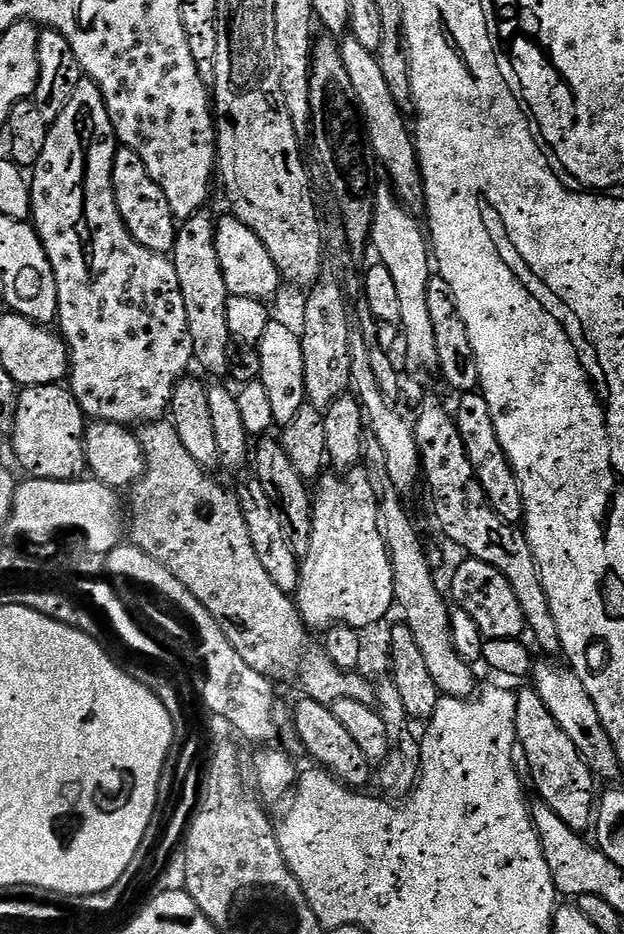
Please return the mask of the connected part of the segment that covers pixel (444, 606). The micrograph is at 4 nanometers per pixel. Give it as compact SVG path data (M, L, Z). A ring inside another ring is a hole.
M388 490L388 493L379 497L381 506L380 510L380 531L384 534L384 541L388 547L388 553L392 559L392 569L394 570L394 594L396 595L395 603L398 608L404 611L402 616L403 623L408 625L410 633L414 636L415 645L418 646L422 657L426 662L430 675L434 678L434 686L440 694L444 696L459 696L468 698L477 691L476 676L473 665L468 664L462 657L456 655L452 648L452 631L450 630L450 604L440 593L440 588L436 585L436 580L432 577L434 566L428 560L429 549L424 548L424 540L420 537L418 529L412 525L412 516L404 509L401 493L395 490Z

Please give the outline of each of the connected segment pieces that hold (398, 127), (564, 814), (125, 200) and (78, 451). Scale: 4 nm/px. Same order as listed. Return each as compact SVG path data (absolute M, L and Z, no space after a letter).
M351 34L345 35L340 40L340 53L342 63L346 65L346 71L350 74L350 82L354 86L356 101L360 107L360 113L364 116L364 127L368 133L368 140L372 143L372 150L381 169L388 171L387 179L394 189L396 196L404 207L409 210L423 209L424 179L420 163L416 157L416 142L410 131L410 124L404 121L401 105L397 104L394 94L390 94L390 86L386 86L386 78L382 74L382 66L378 66L376 53L366 50L358 38Z
M525 686L516 692L516 742L519 751L524 751L524 760L528 763L528 772L532 775L532 784L536 787L539 799L550 806L570 830L581 834L587 833L594 824L594 809L598 804L596 787L598 781L592 775L590 766L578 754L574 742L558 726L554 714L546 710L546 702L538 695L535 688Z
M117 147L112 167L114 182L114 198L118 202L118 210L122 214L122 222L126 230L146 250L151 252L171 253L176 244L176 229L178 221L170 210L170 202L166 202L166 194L162 194L162 186L150 178L150 170L142 162L142 158L134 148Z
M63 383L21 387L16 398L12 452L33 480L74 480L85 471L86 417Z

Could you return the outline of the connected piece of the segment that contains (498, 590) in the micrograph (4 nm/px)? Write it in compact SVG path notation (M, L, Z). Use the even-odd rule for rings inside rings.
M464 558L452 576L452 596L459 607L462 607L478 622L478 630L484 640L494 638L521 639L525 635L526 625L522 606L518 606L518 597L514 594L514 586L494 566L481 560Z

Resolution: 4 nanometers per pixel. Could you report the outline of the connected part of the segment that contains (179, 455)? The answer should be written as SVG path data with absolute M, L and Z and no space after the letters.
M161 418L145 423L139 429L138 435L140 437L140 445L144 451L144 473L130 489L130 495L132 495L132 512L130 508L130 528L132 524L131 543L136 544L142 550L146 550L146 554L158 558L158 562L162 562L162 566L166 566L166 570L170 570L170 574L174 574L174 578L178 578L178 582L182 582L182 586L186 586L186 590L190 590L190 594L194 594L194 598L198 598L198 602L202 602L202 606L206 606L206 610L210 610L214 622L218 622L218 626L222 630L222 634L226 634L230 646L234 646L234 650L238 650L238 654L242 654L242 662L246 662L246 666L250 666L250 670L258 670L258 674L269 678L281 676L284 680L290 679L291 676L297 676L300 679L301 686L304 687L303 695L314 702L322 702L330 706L336 700L354 698L354 702L372 704L374 700L373 681L370 682L366 677L359 676L361 674L359 671L347 672L338 666L334 666L334 662L330 662L326 650L317 641L316 644L312 641L313 633L308 625L304 623L304 619L301 618L300 611L296 608L295 599L289 593L283 592L274 582L274 578L270 578L270 574L266 574L266 569L262 567L262 562L254 550L254 542L250 542L250 534L246 528L244 511L240 505L240 499L236 497L235 491L229 490L227 492L212 477L213 473L209 469L203 468L194 458L194 454L190 454L186 450L186 446L182 446L182 438L178 438L178 430L174 430L171 419Z

